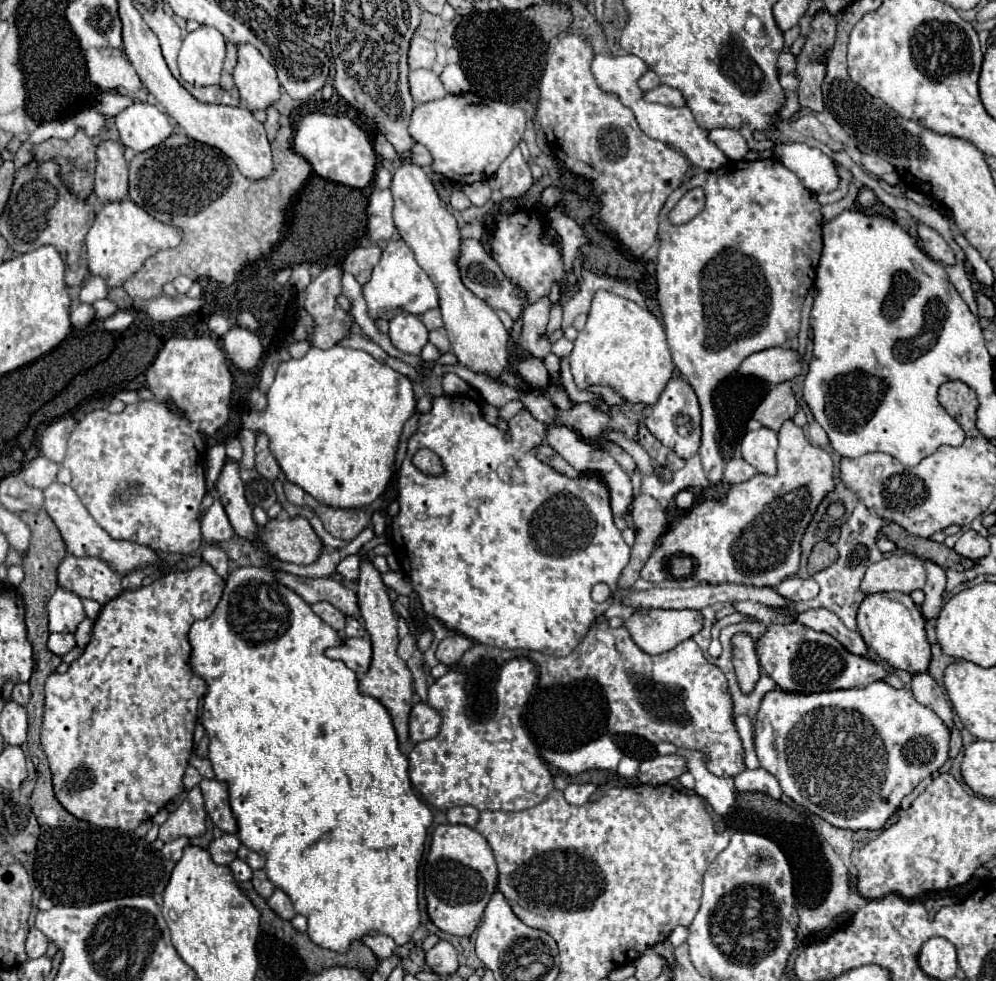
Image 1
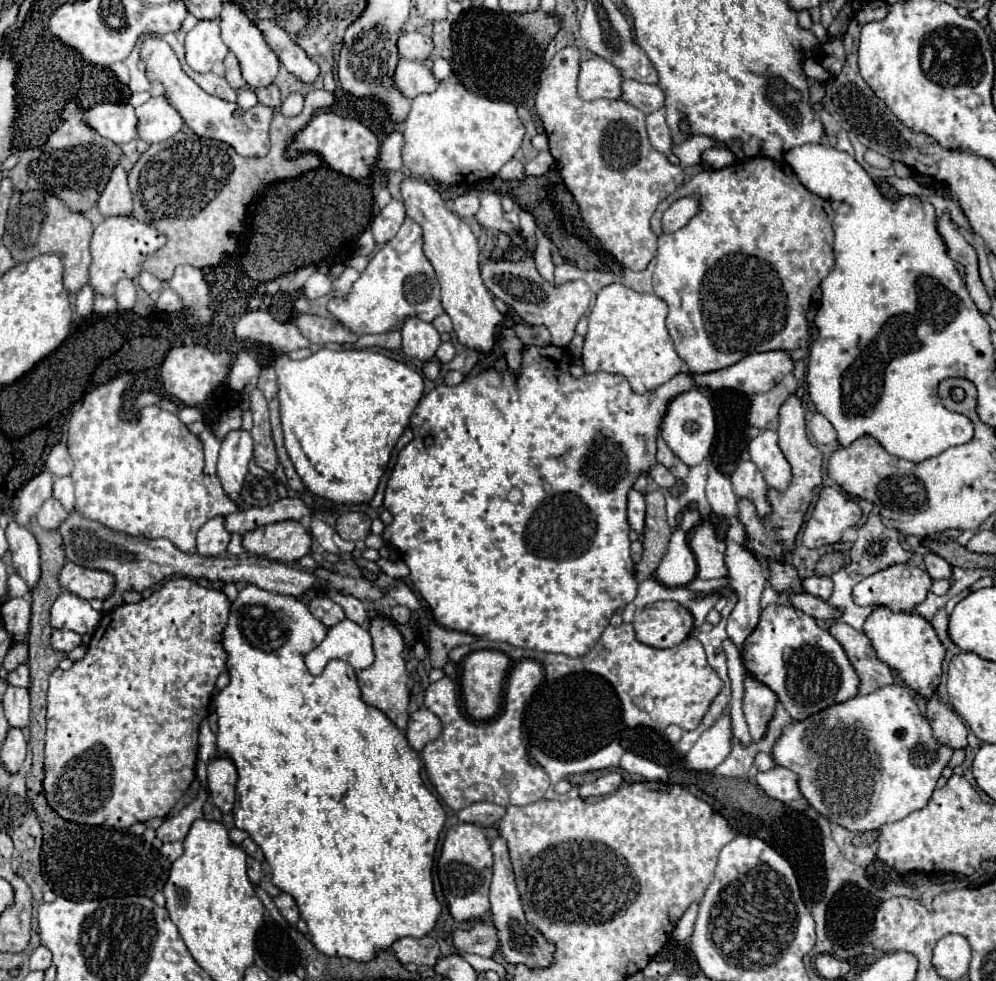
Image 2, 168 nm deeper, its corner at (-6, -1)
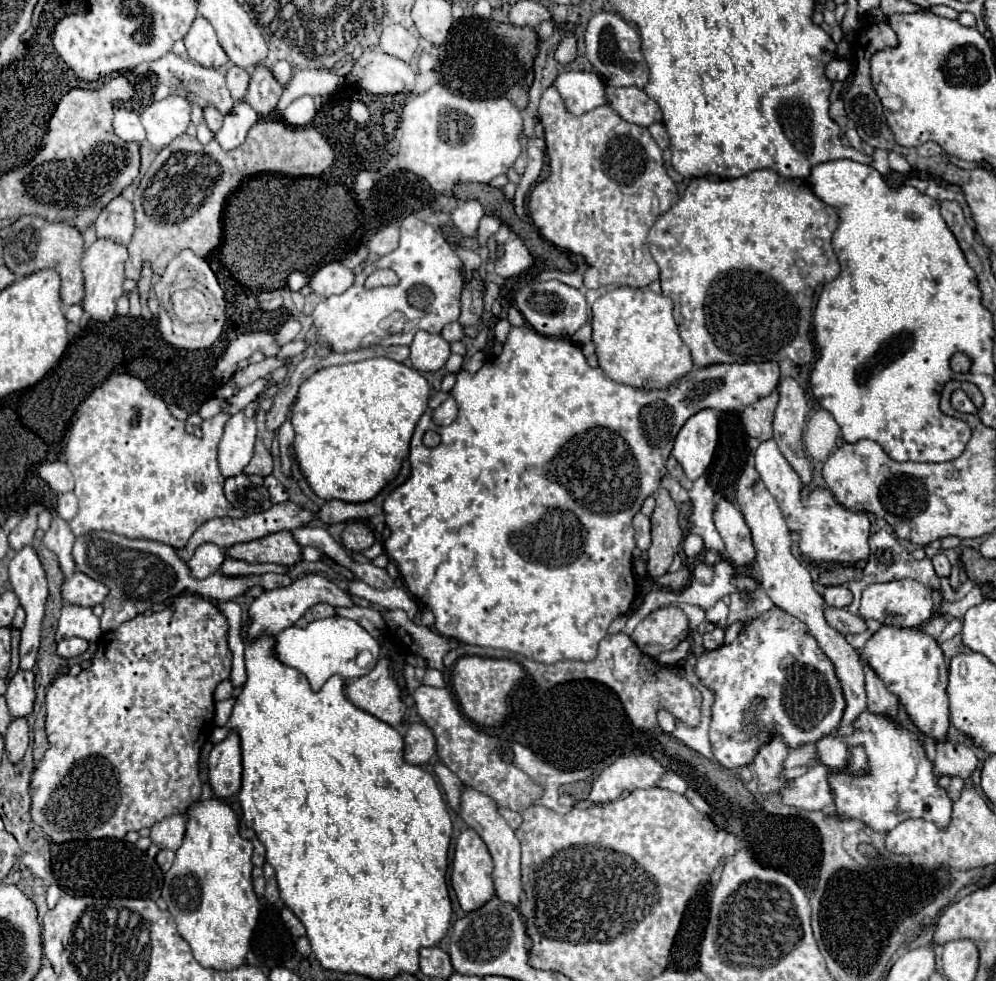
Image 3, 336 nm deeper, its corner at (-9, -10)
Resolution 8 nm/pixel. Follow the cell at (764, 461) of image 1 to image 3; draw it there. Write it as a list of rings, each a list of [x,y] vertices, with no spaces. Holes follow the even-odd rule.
[[[774,439],[762,441],[756,449],[756,471],[760,473],[766,489],[776,497],[780,503],[780,511],[792,531],[800,533],[800,551],[812,557],[814,561],[840,561],[840,563],[858,563],[866,561],[870,555],[868,549],[868,535],[870,535],[870,521],[864,513],[854,513],[842,507],[828,489],[817,487],[811,490],[810,497],[804,501],[800,491],[798,473],[790,467],[784,459],[780,449],[776,447]]]

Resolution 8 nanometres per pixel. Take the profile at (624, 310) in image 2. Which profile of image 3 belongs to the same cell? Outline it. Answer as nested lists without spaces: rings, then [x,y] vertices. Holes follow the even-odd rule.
[[[618,287],[592,303],[592,329],[598,365],[612,381],[642,391],[668,389],[694,367],[690,349],[680,339],[674,323],[672,301],[664,295]]]

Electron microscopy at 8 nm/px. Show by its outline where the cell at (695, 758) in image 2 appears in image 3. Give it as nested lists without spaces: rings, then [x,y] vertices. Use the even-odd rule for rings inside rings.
[[[772,607],[758,619],[750,621],[732,645],[722,645],[714,651],[706,651],[698,659],[696,675],[716,693],[716,701],[712,705],[710,745],[714,759],[726,769],[740,769],[742,765],[750,765],[758,745],[766,743],[772,733],[780,733],[788,747],[816,743],[820,737],[830,735],[840,727],[846,709],[834,663],[818,647],[806,625],[778,607]]]

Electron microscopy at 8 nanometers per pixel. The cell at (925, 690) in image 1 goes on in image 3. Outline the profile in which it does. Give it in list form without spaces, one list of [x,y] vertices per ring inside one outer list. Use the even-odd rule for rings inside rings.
[[[938,741],[936,743],[936,761],[934,771],[936,775],[960,775],[962,779],[968,779],[972,771],[976,769],[978,761],[974,751],[964,743],[952,743],[952,741]]]

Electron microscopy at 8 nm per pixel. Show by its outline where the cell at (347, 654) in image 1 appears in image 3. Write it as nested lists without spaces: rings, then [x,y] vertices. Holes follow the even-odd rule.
[[[332,617],[322,621],[312,621],[308,627],[288,627],[278,633],[276,637],[276,653],[278,659],[300,673],[304,673],[310,681],[310,687],[318,691],[332,675],[342,675],[344,679],[354,679],[370,673],[378,661],[380,645],[374,637],[368,635],[356,621],[344,619],[344,617]],[[368,651],[372,655],[372,661],[364,667],[358,665],[358,655]]]

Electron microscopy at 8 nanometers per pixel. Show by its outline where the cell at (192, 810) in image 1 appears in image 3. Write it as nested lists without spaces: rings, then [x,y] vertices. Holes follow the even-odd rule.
[[[170,815],[164,821],[156,823],[150,829],[150,839],[154,845],[158,845],[160,849],[172,849],[176,851],[182,841],[184,841],[184,833],[186,833],[186,817],[182,815]]]

